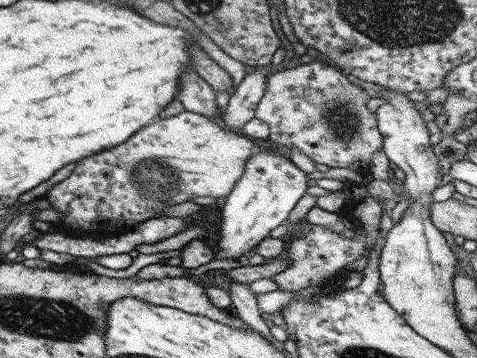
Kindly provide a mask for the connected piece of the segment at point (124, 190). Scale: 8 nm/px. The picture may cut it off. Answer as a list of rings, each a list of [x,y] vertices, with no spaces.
[[[184,109],[174,116],[153,121],[131,135],[129,141],[79,161],[67,179],[57,183],[45,194],[45,200],[53,204],[51,209],[64,215],[64,219],[53,223],[58,228],[55,234],[73,236],[73,229],[97,232],[130,230],[149,218],[162,217],[162,209],[189,202],[193,196],[211,196],[223,200],[242,177],[247,158],[255,152],[261,152],[260,147],[259,150],[255,148],[245,135],[226,129],[221,123],[199,113]]]

